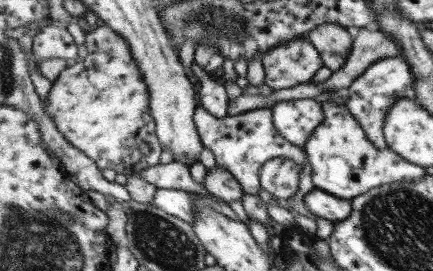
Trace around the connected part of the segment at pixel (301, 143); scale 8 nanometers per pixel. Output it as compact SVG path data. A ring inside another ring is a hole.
M309 98L283 100L271 110L275 128L299 148L305 148L309 135L323 123L325 118L322 104Z

